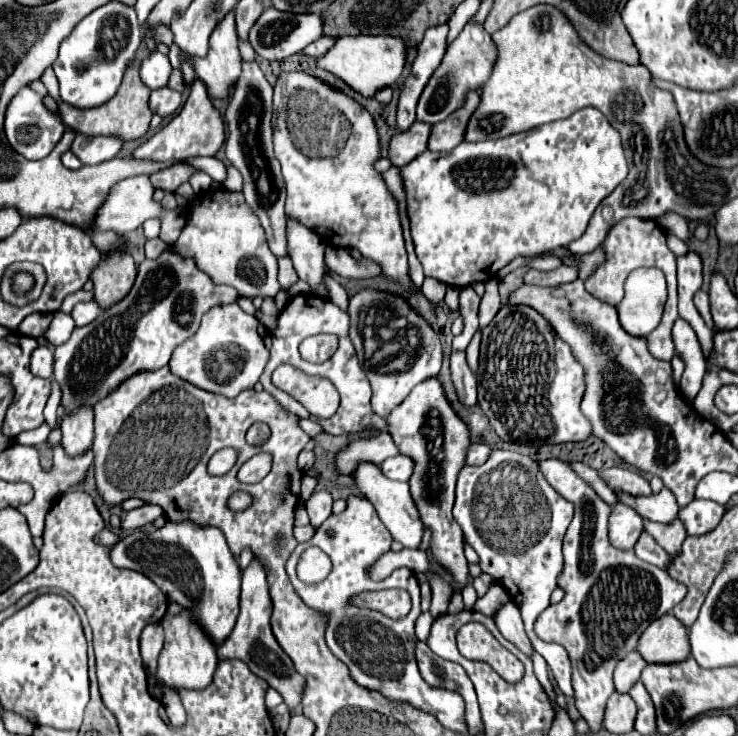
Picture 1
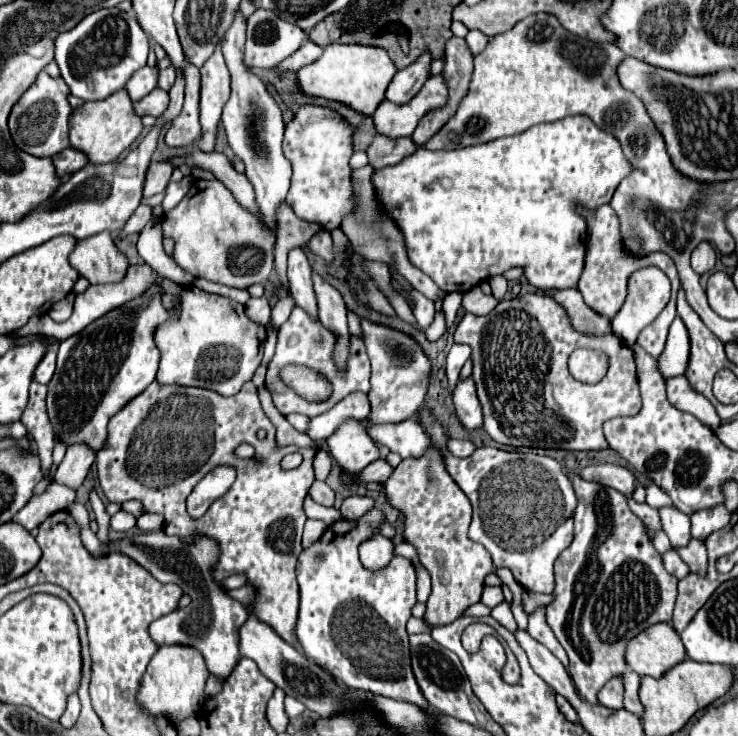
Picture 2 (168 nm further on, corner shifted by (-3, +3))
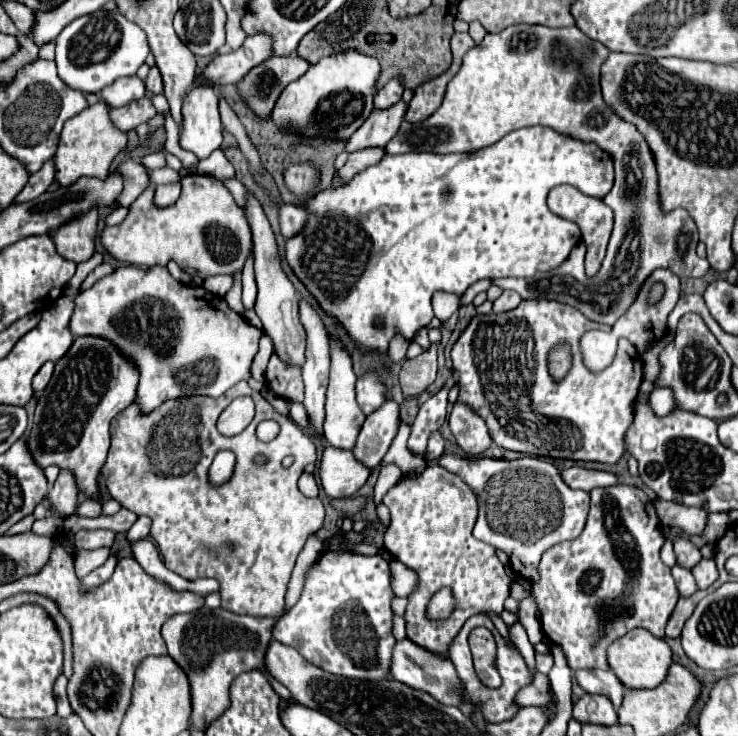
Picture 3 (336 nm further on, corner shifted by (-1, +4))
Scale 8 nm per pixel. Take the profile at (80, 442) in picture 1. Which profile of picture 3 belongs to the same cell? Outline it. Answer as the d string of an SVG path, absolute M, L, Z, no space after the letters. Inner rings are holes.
M60 470L56 482L52 484L50 492L48 492L48 500L54 504L54 508L58 508L64 516L74 514L76 510L76 498L78 498L78 484L76 484L76 476L68 470Z

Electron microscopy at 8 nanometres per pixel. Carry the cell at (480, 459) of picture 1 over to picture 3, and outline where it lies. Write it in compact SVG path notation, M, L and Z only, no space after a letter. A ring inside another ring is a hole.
M434 432L428 440L428 452L430 452L430 456L440 456L442 450L444 450L444 440L442 440L440 432Z

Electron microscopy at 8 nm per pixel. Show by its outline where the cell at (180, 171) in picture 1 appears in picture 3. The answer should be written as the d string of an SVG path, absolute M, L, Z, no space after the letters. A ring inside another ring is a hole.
M126 160L118 166L118 170L124 176L124 190L122 190L122 196L118 196L118 204L130 206L150 184L148 168L136 160Z

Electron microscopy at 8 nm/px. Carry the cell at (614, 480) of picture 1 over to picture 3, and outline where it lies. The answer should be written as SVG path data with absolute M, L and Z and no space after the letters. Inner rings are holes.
M572 466L568 470L562 470L562 478L566 480L566 484L570 488L576 490L590 490L596 486L614 486L618 484L616 474L612 472L602 472L602 470L588 470L588 468L580 468L580 466Z

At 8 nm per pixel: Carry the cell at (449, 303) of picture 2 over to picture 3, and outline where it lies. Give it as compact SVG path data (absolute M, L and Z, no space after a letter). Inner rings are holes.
M432 342L432 346L426 352L404 362L398 376L404 396L416 396L436 380L436 352L438 344Z

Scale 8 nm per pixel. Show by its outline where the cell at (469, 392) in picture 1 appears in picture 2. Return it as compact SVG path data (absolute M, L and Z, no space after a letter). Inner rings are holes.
M472 377L466 381L458 381L454 393L452 393L452 401L454 401L454 409L456 409L456 417L460 421L460 425L468 431L480 429L482 427L482 409L480 409L480 401L476 397L476 387Z

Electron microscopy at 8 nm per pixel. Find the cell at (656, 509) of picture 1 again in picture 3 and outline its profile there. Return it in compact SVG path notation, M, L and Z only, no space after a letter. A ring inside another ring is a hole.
M684 534L674 536L672 544L674 544L674 552L676 552L676 562L682 564L684 568L692 568L702 558L700 550Z

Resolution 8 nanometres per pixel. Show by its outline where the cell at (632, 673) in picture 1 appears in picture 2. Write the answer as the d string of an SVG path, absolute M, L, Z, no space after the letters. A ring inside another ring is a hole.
M614 677L610 679L598 693L598 703L608 707L608 709L620 709L622 707L622 695L624 695L624 687L622 687L622 677Z

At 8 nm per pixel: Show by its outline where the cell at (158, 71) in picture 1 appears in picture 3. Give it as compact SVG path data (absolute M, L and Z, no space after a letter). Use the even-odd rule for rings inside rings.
M128 76L122 80L116 80L110 84L110 88L102 90L100 98L110 106L110 108L120 108L130 104L132 100L138 100L146 94L146 84L138 76Z

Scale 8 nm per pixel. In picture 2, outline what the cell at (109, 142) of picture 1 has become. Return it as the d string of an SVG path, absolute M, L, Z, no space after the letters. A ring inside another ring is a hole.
M68 147L60 153L56 153L56 157L50 157L52 163L54 163L54 169L56 169L56 175L58 177L64 177L66 173L76 173L78 169L82 169L88 161L84 157L84 153Z

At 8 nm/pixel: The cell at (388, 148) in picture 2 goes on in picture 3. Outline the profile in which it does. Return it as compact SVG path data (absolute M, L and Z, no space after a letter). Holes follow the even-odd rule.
M364 148L364 150L352 152L350 158L348 158L348 162L346 162L346 166L342 166L338 172L348 182L354 174L366 170L372 164L378 164L382 160L382 156L386 156L384 148Z

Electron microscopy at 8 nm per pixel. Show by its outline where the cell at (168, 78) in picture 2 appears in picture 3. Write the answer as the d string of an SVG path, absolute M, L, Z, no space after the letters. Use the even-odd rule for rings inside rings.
M154 66L146 78L146 88L148 88L148 94L160 94L164 90L162 86L162 74L160 70Z

